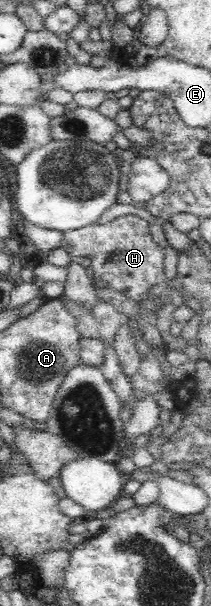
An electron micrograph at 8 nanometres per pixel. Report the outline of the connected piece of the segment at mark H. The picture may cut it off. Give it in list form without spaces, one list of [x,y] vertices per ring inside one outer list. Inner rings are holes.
[[[136,215],[119,216],[106,224],[89,226],[63,233],[61,247],[70,256],[86,256],[91,259],[91,273],[106,282],[109,288],[125,292],[127,298],[143,302],[147,310],[157,310],[153,298],[145,300],[145,292],[157,282],[163,283],[163,248],[159,248],[147,232],[147,221]]]

